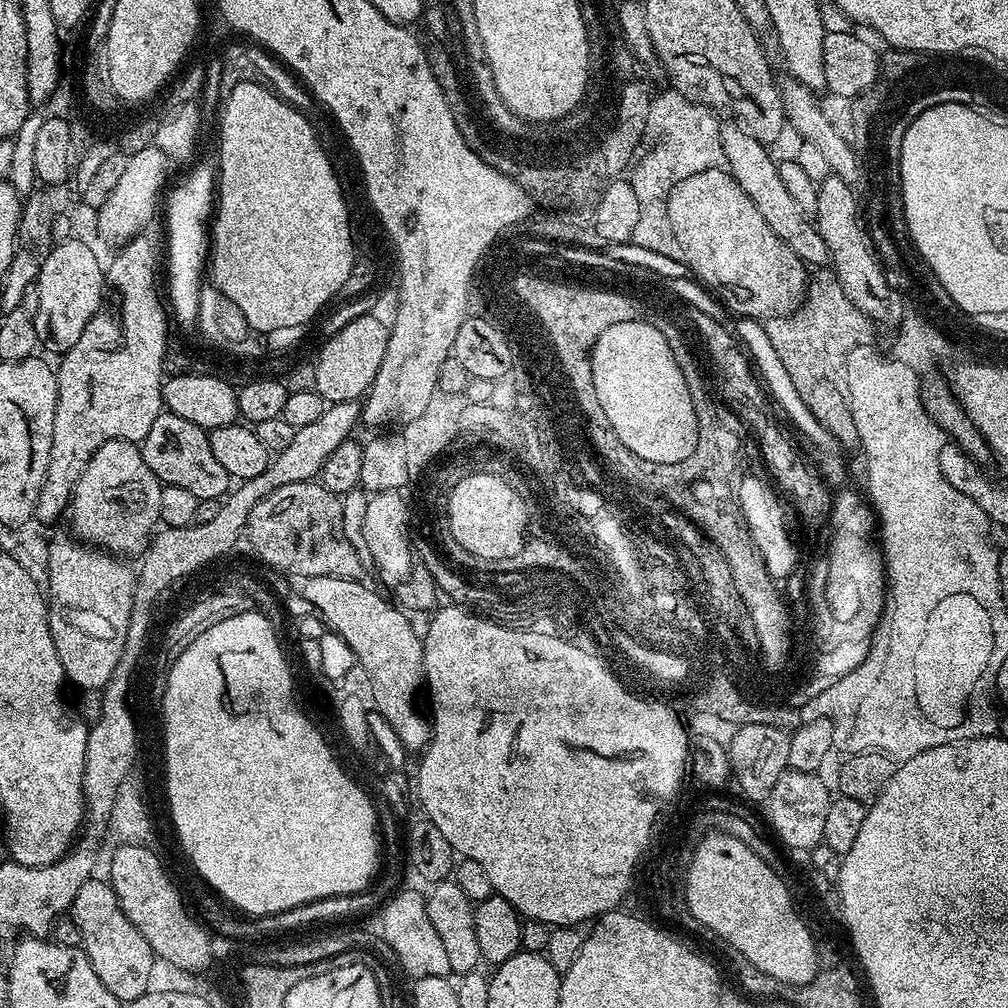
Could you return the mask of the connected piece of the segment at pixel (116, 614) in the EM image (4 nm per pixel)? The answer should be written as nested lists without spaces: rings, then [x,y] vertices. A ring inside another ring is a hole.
[[[52,536],[48,540],[48,625],[65,677],[71,683],[73,680],[77,689],[100,690],[124,653],[137,573],[131,572],[121,557],[68,536]]]

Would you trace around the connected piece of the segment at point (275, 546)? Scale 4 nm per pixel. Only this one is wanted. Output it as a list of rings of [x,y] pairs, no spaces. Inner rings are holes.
[[[315,479],[278,486],[274,494],[262,498],[248,516],[246,540],[270,567],[292,576],[333,576],[359,581],[366,576],[366,570],[342,526],[341,497],[326,490]]]

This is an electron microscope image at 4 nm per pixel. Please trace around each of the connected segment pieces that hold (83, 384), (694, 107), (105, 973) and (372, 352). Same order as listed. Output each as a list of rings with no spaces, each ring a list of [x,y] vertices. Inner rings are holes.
[[[148,234],[136,235],[117,252],[120,253],[109,264],[107,261],[103,273],[107,307],[90,318],[82,338],[59,357],[60,368],[58,364],[55,369],[58,402],[54,410],[54,438],[35,515],[44,524],[69,511],[74,486],[102,442],[144,441],[150,426],[154,426],[154,418],[164,408],[163,360],[170,347],[170,316],[165,301],[160,301],[161,289],[156,289],[158,252],[148,248]]]
[[[675,92],[664,94],[654,102],[650,119],[645,122],[643,129],[652,140],[654,140],[654,136],[656,136],[656,140],[660,140],[660,147],[668,148],[670,146],[670,154],[674,154],[674,158],[666,158],[666,160],[672,161],[670,166],[666,166],[666,170],[670,168],[672,172],[664,178],[667,192],[671,193],[674,185],[685,181],[691,175],[719,168],[725,163],[721,146],[721,125],[716,119],[718,119],[717,115],[711,109],[703,104],[694,103],[684,95],[676,98]]]
[[[93,878],[82,882],[82,890],[74,894],[70,919],[78,926],[79,947],[90,958],[94,974],[102,978],[102,986],[106,986],[114,998],[129,1002],[149,991],[148,983],[152,980],[152,960],[154,961],[152,947],[146,938],[142,938],[138,926],[126,918],[120,900],[107,879]]]
[[[376,314],[367,316],[353,315],[324,345],[314,357],[316,365],[316,393],[328,404],[359,401],[367,397],[382,358],[386,358],[389,325],[379,320]]]

